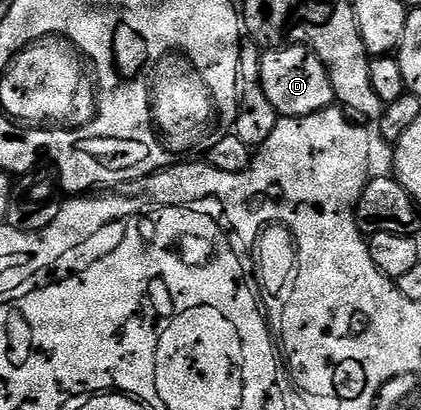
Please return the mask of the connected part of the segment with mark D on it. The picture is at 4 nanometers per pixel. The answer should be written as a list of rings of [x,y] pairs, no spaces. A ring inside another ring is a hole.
[[[285,45],[283,49],[265,49],[260,54],[262,91],[270,99],[270,107],[280,117],[305,117],[333,108],[336,92],[326,67],[304,45]]]

